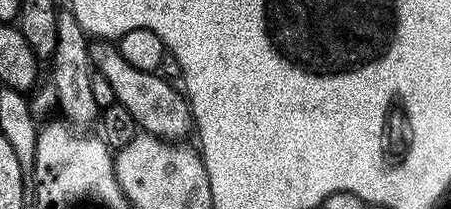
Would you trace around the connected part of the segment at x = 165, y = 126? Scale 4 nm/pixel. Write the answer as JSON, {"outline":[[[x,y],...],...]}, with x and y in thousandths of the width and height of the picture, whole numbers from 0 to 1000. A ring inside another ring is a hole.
{"outline":[[[213,187],[195,220],[202,263],[204,330],[242,392],[255,455],[255,493],[277,507],[286,545],[295,545],[319,636],[359,651],[373,670],[395,675],[415,660],[428,632],[428,560],[424,507],[412,455],[381,388],[350,340],[324,344],[304,335],[304,316],[286,316],[277,278],[268,278],[262,225],[253,206]],[[390,421],[390,426],[388,426]]]}

